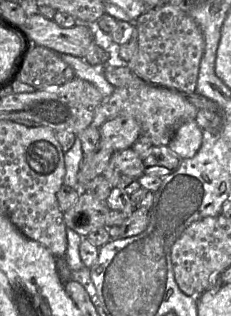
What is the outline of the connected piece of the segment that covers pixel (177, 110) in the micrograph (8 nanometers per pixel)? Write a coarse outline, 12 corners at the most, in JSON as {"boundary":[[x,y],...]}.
{"boundary":[[146,83],[116,88],[90,125],[132,117],[153,146],[167,146],[198,108]]}

